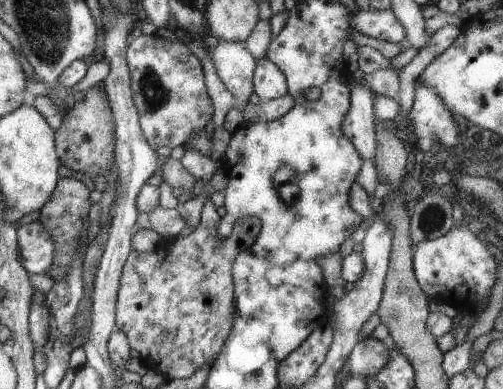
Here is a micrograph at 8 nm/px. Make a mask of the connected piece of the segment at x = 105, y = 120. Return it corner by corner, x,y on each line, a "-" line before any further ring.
90,87
84,93
84,97
74,102
74,105
66,111
66,115
62,116
62,124
53,133
56,154
62,165
70,170
90,172
91,179
96,175
102,176
110,167
115,167
112,131
114,131
114,123
112,123
112,113
110,113
106,95
102,89

